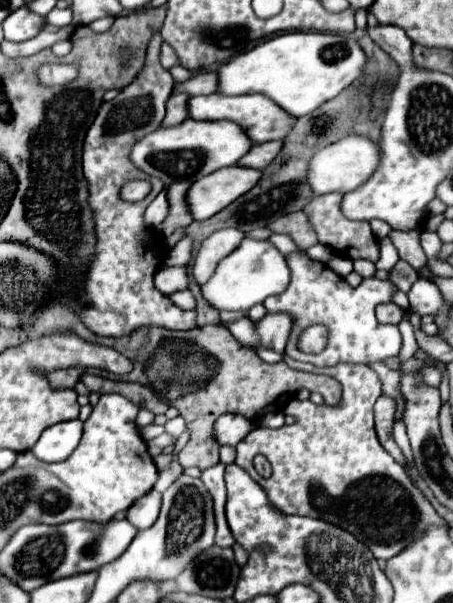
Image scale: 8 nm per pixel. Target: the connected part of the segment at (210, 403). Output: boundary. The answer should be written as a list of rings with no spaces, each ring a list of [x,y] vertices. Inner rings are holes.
[[[221,325],[195,327],[189,331],[145,327],[119,339],[101,337],[97,343],[127,355],[133,363],[129,381],[143,385],[149,381],[149,387],[155,391],[155,395],[181,413],[189,429],[189,441],[179,453],[183,467],[199,467],[203,471],[219,463],[219,445],[215,439],[211,439],[211,435],[213,423],[221,413],[239,413],[245,419],[255,421],[261,417],[261,403],[263,415],[269,411],[281,411],[287,401],[303,387],[321,393],[329,405],[335,405],[341,399],[341,385],[335,379],[327,375],[293,371],[283,361],[269,365],[261,361],[253,349],[237,343],[229,329]],[[173,385],[177,397],[171,401]]]

